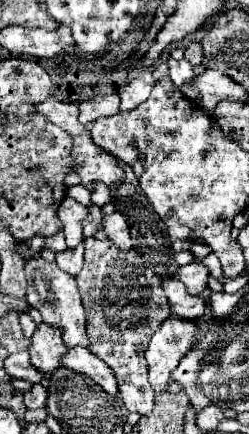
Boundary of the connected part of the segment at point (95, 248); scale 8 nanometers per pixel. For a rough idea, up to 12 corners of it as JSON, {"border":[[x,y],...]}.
{"border":[[84,240],[90,352],[130,412],[154,390],[144,352],[170,316],[136,250]]}

